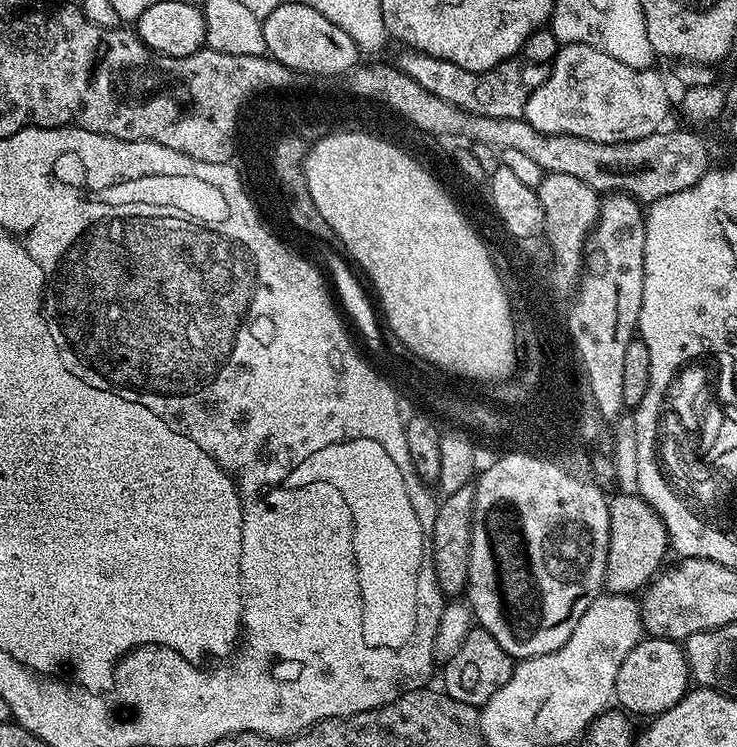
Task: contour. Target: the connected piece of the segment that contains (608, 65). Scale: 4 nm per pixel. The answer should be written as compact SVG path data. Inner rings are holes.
M566 44L552 59L546 82L530 94L523 119L544 136L577 136L621 144L646 138L665 127L668 88L655 67L631 68L594 46Z

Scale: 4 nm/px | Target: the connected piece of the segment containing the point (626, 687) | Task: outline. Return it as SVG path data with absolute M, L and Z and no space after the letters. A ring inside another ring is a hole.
M642 638L632 647L630 654L622 658L622 666L618 666L614 700L629 714L651 718L670 710L670 706L678 703L689 690L688 660L683 647L674 640Z

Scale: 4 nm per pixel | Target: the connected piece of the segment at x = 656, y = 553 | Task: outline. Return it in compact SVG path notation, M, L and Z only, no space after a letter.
M618 492L615 495L608 502L610 534L604 571L605 589L611 595L629 595L641 591L655 577L670 545L665 523L644 499L637 493Z

